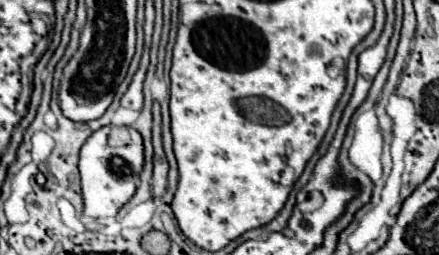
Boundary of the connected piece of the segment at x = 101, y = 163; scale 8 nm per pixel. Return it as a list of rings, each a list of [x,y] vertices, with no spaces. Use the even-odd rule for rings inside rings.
[[[106,125],[98,131],[94,131],[88,141],[82,145],[80,151],[80,177],[82,177],[82,193],[84,193],[84,215],[88,217],[116,217],[120,207],[134,195],[136,181],[140,181],[140,173],[144,167],[144,147],[142,147],[142,135],[138,131],[130,131],[132,141],[124,147],[112,147],[108,143],[112,125]],[[88,163],[88,167],[82,167]]]

